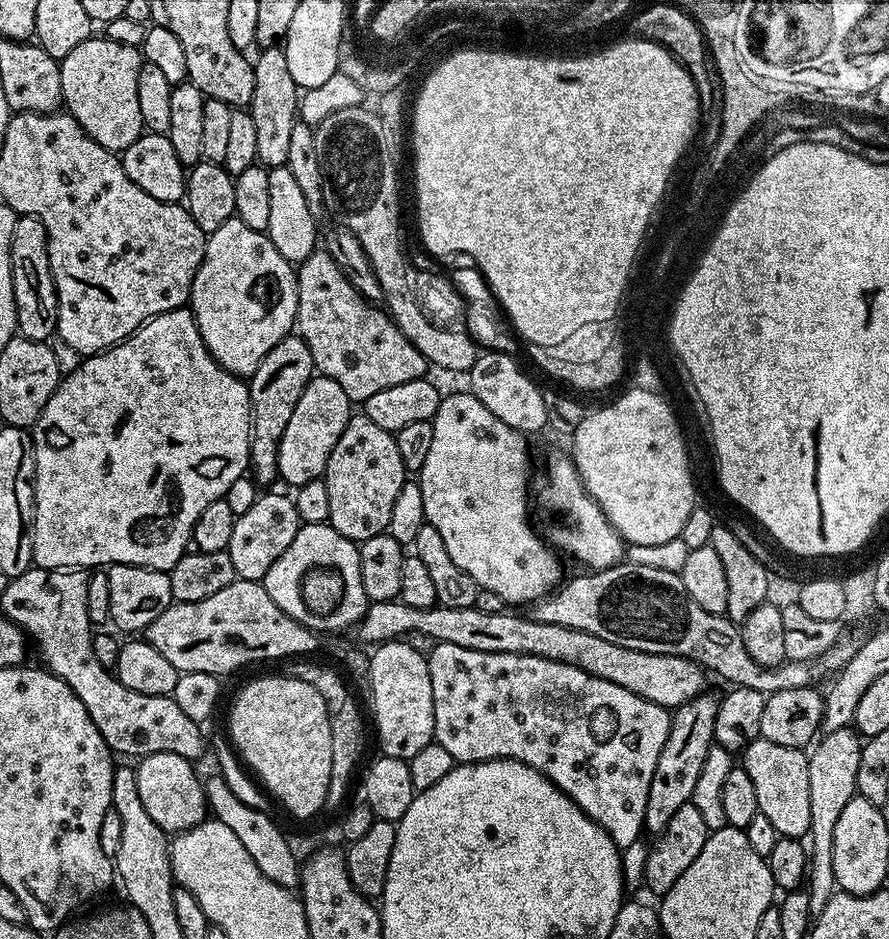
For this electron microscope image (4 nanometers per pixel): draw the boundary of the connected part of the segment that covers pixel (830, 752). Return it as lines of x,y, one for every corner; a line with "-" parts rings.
851,727
834,730
819,737
808,758
810,830
807,839
812,840
812,844
810,843
810,859
806,869
806,891
810,898
810,914
814,918
826,910
826,902
830,902
830,898
838,891
834,878
834,825
838,823
842,810
846,810
846,802
850,802
856,795
861,743
861,737

